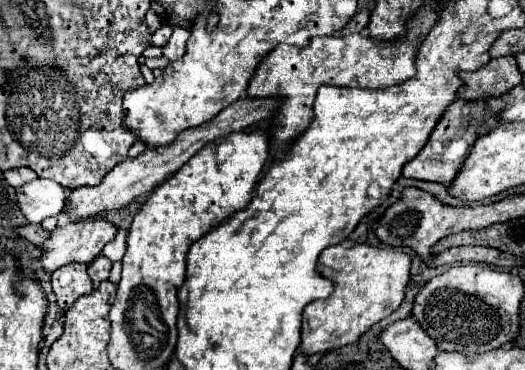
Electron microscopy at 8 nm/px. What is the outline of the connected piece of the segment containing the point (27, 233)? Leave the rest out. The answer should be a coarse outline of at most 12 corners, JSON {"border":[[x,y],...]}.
{"border":[[41,225],[19,227],[19,235],[41,249],[51,233]]}

